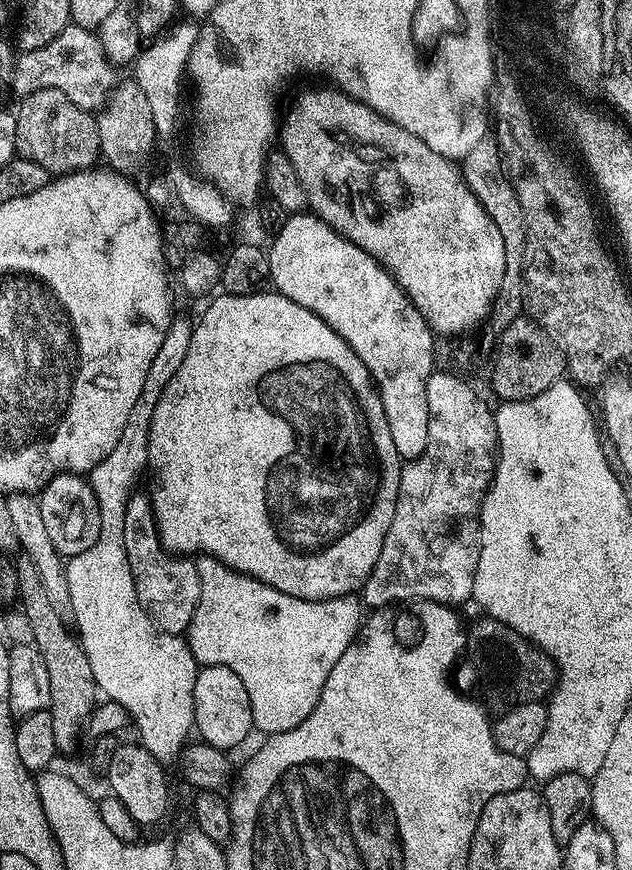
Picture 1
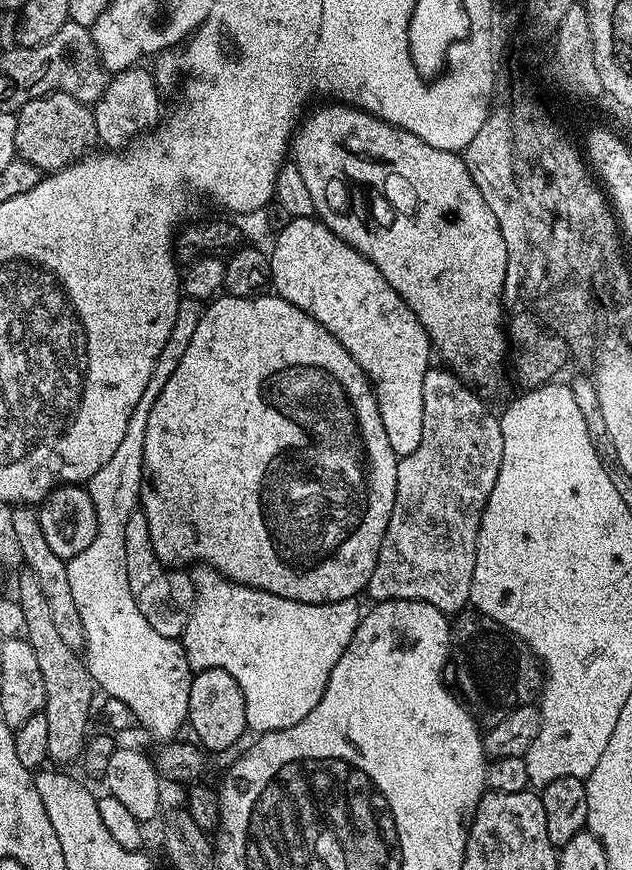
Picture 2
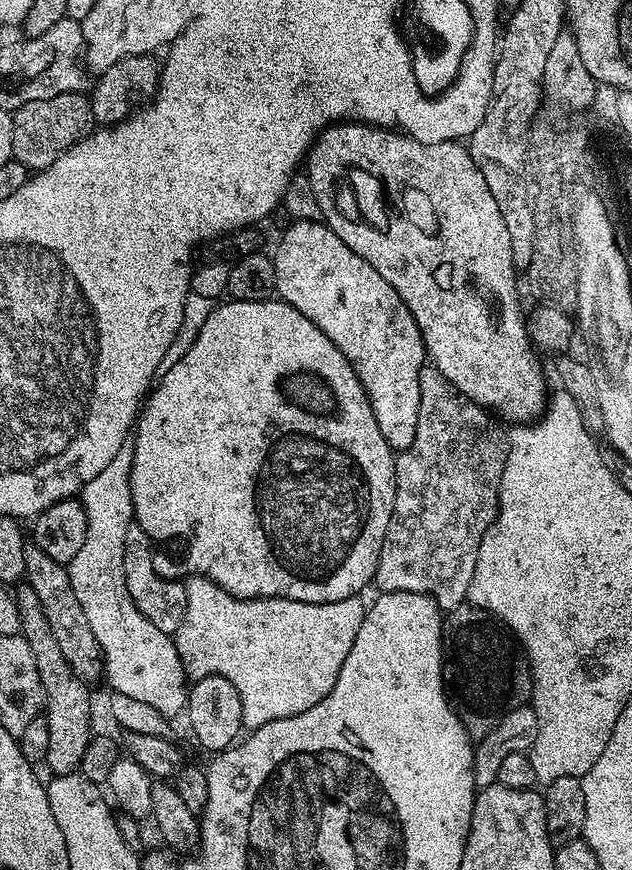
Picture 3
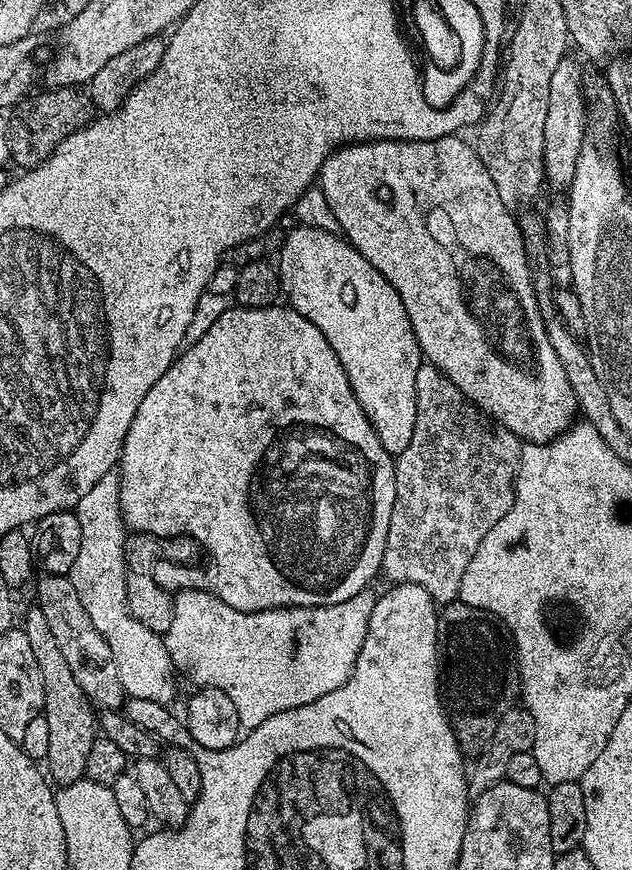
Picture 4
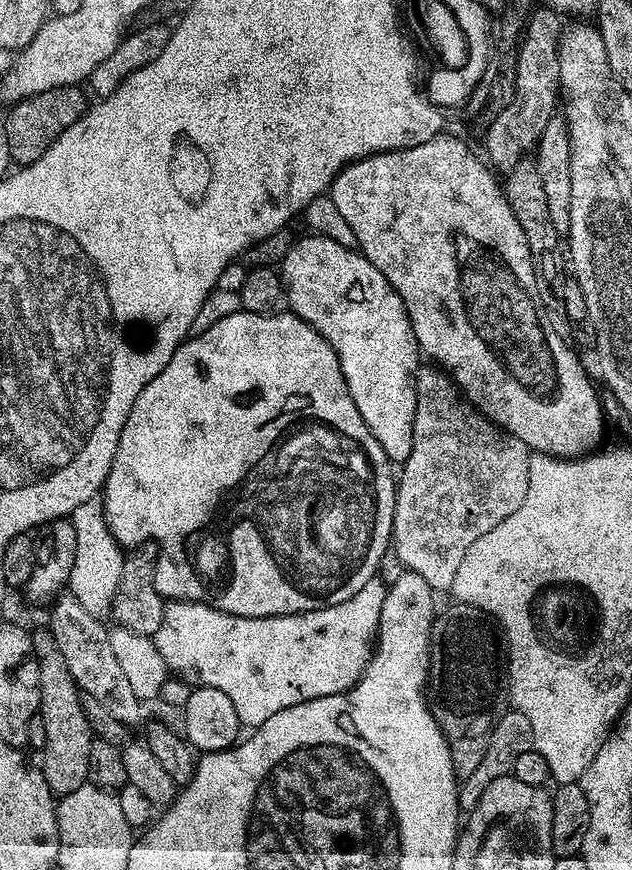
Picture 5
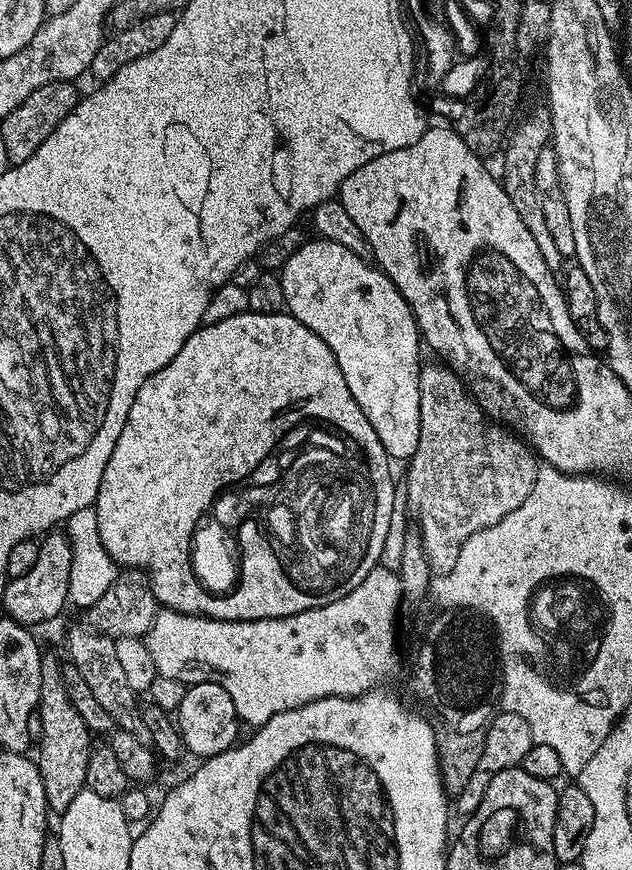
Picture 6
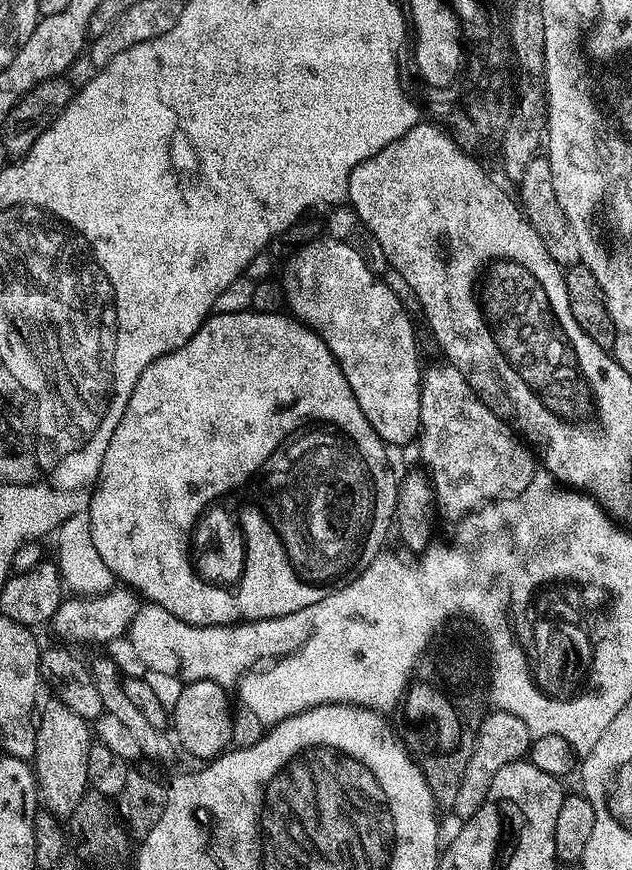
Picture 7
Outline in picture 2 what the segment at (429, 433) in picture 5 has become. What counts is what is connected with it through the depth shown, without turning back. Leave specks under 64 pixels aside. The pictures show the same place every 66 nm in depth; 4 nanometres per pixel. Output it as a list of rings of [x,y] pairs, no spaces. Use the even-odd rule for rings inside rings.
[[[429,367],[425,381],[422,382],[422,442],[418,444],[418,450],[414,450],[414,454],[399,457],[396,462],[398,478],[396,479],[394,506],[390,514],[390,522],[386,526],[386,534],[382,538],[382,546],[378,550],[378,562],[374,562],[374,574],[370,574],[366,596],[369,596],[372,602],[421,600],[438,610],[442,610],[445,614],[456,614],[463,609],[460,608],[463,604],[467,605],[470,601],[470,582],[474,578],[476,543],[480,533],[480,515],[484,513],[490,490],[494,490],[494,482],[498,482],[498,470],[502,466],[502,430],[497,413],[495,411],[492,413],[476,396],[478,394],[451,369],[439,367]]]

